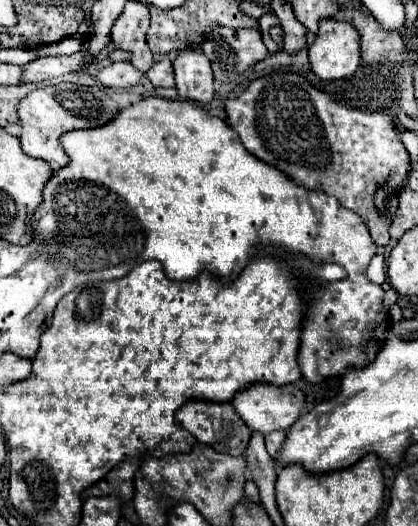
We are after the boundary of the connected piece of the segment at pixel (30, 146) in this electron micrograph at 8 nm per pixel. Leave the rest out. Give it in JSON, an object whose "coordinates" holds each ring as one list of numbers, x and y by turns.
{"coordinates":[[58,83,44,89,32,91,18,105,20,125,22,125,22,149,30,157,40,157,48,161,54,169,66,167,70,163,68,155,62,149,60,135,74,129,92,129,110,123,114,115,114,101,100,85,74,85,74,83]]}

